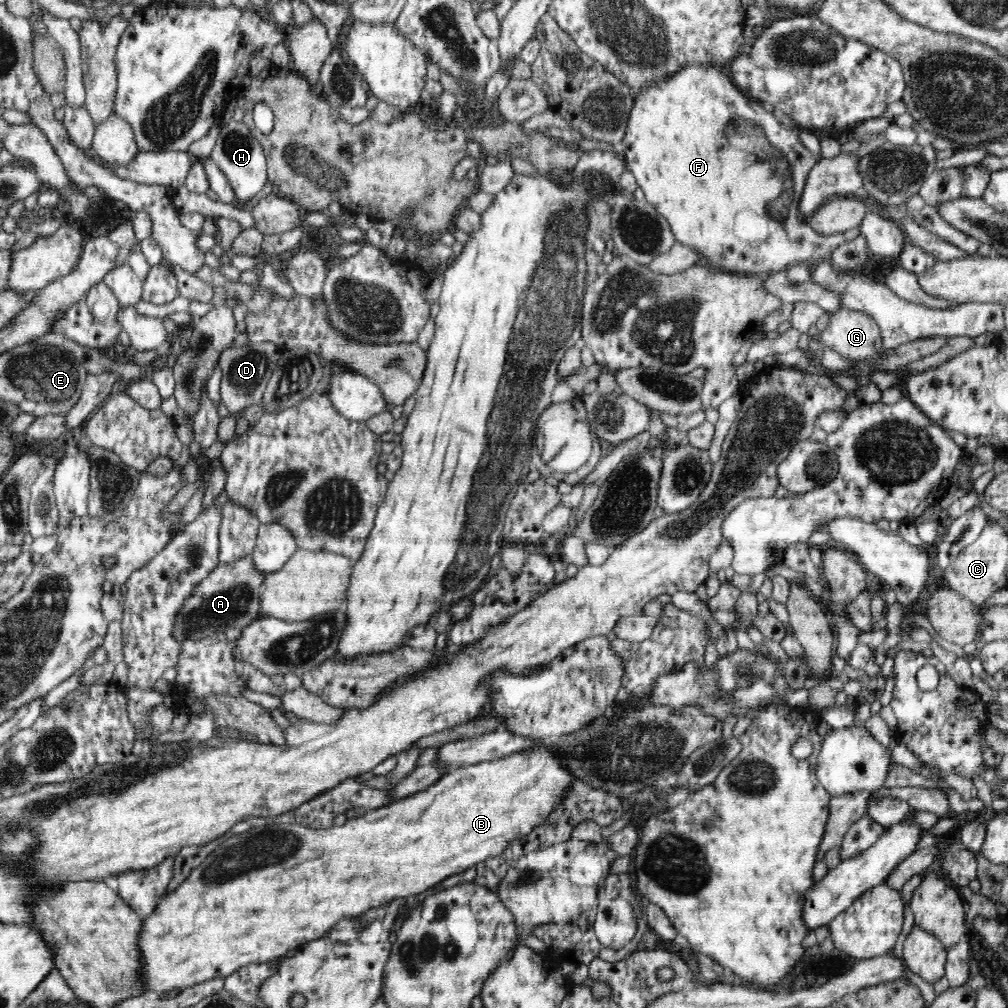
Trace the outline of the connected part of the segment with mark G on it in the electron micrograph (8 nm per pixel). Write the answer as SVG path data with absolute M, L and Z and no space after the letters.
M846 307L829 313L829 323L819 337L825 346L852 362L873 358L882 349L878 323L870 315Z

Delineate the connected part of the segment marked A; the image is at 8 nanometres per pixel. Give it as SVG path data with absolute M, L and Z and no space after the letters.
M252 554L232 564L219 564L204 581L196 584L196 590L176 612L176 624L172 628L174 639L182 644L186 638L202 640L217 632L246 628L262 615L260 597L264 582L265 574L257 572Z

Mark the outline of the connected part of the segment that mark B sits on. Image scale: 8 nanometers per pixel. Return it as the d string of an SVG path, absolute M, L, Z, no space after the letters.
M546 741L540 742L534 748L514 752L500 760L449 770L448 774L445 774L432 786L412 793L409 797L391 802L388 806L367 810L363 816L347 819L341 826L334 825L332 828L314 830L290 823L265 824L257 827L249 825L246 830L237 835L226 835L225 841L208 853L204 861L198 862L197 867L192 870L184 882L181 882L174 891L167 892L160 898L152 916L148 916L148 920L143 921L144 928L140 932L138 949L142 955L141 965L144 974L140 976L140 981L144 985L144 991L146 993L155 992L158 995L164 994L164 992L182 992L192 986L202 984L202 982L216 978L226 979L244 966L281 959L288 951L301 949L308 942L318 940L342 920L361 916L372 908L390 904L394 899L406 899L408 896L420 894L442 882L448 876L464 872L486 859L498 856L508 846L508 843L534 832L536 828L539 829L548 822L548 816L552 809L557 807L570 792L576 790L575 776L572 776L571 772L568 772L559 762L559 756L555 756L555 750L545 744Z

